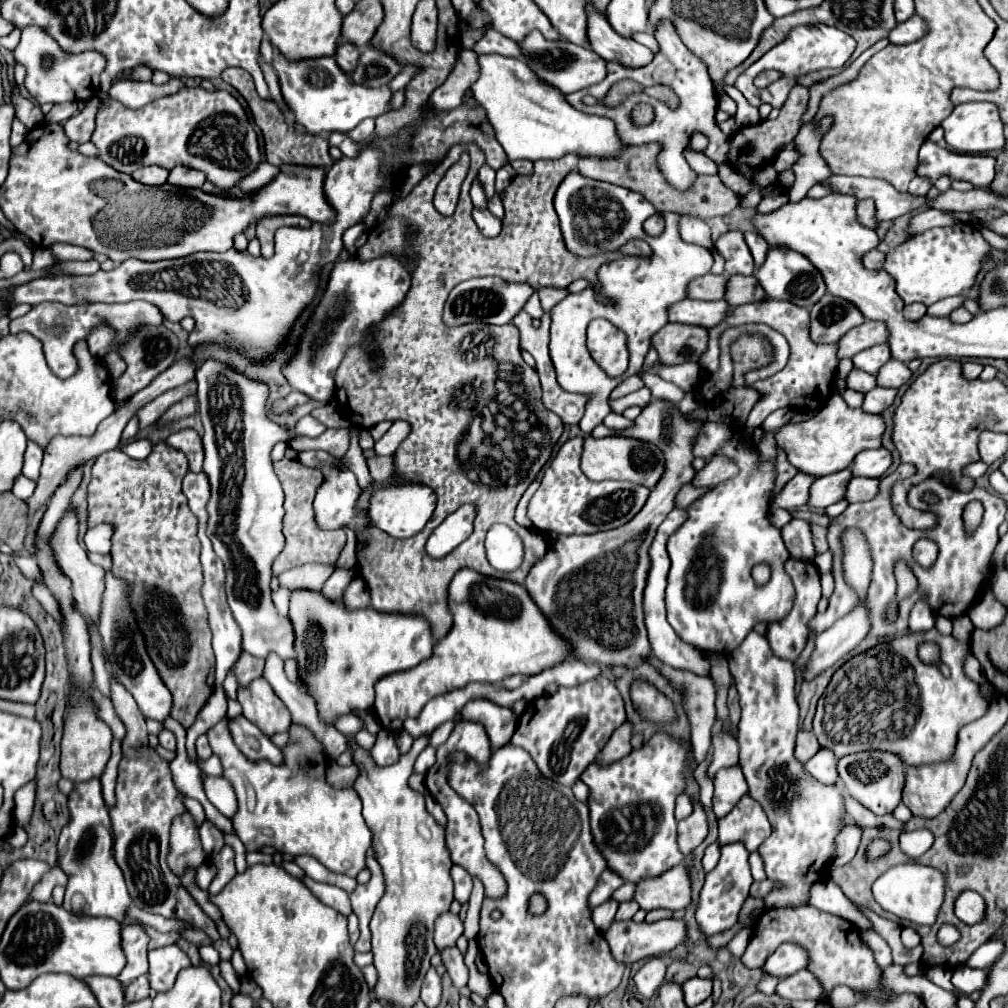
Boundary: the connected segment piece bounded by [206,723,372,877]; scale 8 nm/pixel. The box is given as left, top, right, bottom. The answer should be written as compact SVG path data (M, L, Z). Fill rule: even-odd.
M218 723L212 727L212 731L206 733L210 747L214 755L220 757L222 767L224 767L224 777L234 785L236 797L238 797L238 813L232 819L238 837L242 839L246 851L258 851L262 845L270 845L280 853L290 853L290 855L312 855L316 857L322 865L326 865L334 873L344 873L348 877L356 877L364 867L366 867L366 853L372 849L372 831L368 825L364 825L362 817L362 803L358 799L358 793L354 789L334 789L326 783L326 763L328 762L322 745L302 727L292 725L290 727L290 739L292 743L284 747L284 765L272 765L270 761L248 761L240 753L240 749L232 743L226 723Z

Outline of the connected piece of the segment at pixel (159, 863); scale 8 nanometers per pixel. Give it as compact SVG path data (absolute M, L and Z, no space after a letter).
M114 675L110 677L110 689L114 709L126 727L116 783L116 807L110 809L114 829L114 859L126 877L128 893L138 909L162 915L166 919L186 919L194 925L206 925L208 917L182 887L180 877L168 867L166 861L170 853L172 819L188 811L184 805L186 795L174 787L170 763L148 745L146 717L136 707L130 691Z

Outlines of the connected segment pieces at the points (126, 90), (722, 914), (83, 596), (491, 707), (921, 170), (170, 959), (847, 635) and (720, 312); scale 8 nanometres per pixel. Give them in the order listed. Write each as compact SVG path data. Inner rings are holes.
M124 75L120 79L116 79L116 83L112 83L110 87L110 95L114 99L118 99L120 103L124 103L126 107L144 107L148 103L152 103L154 99L160 99L164 95L172 95L182 87L182 83L178 79L170 79L164 85L154 85L152 81L136 81L132 79L132 75Z
M732 843L722 847L722 855L718 865L706 875L706 883L700 893L700 903L696 909L696 921L700 923L700 929L704 935L714 935L720 931L730 929L738 917L740 911L750 895L750 885L752 885L752 875L750 875L750 865L748 865L748 851L742 843Z
M72 505L68 507L68 511L64 511L60 523L56 523L56 527L54 527L52 535L48 535L46 543L50 545L54 559L56 559L56 565L60 567L62 575L66 575L72 583L72 597L74 597L74 603L76 603L76 611L80 611L80 615L86 617L86 621L90 625L98 623L100 603L102 603L102 595L104 595L104 575L106 575L106 571L102 567L94 565L88 559L86 549L82 549L82 545L78 543L78 513Z
M486 699L470 701L468 707L464 707L464 711L462 711L462 719L472 719L472 721L484 725L488 731L492 749L508 745L516 731L516 723L518 723L512 709L500 707Z
M926 139L920 147L916 173L932 181L940 175L950 175L952 179L970 181L974 187L990 187L994 179L994 157L952 153Z
M176 945L148 951L148 961L150 961L148 981L150 981L150 987L158 993L172 989L180 969L190 967L188 955Z
M866 593L860 597L860 605L846 617L838 619L832 627L816 637L816 649L810 657L804 679L810 681L824 669L832 667L838 659L848 655L870 633L870 611L866 607Z
M684 299L670 307L668 319L672 323L688 323L688 325L700 325L700 327L716 327L726 319L730 313L730 303L726 301L694 301Z

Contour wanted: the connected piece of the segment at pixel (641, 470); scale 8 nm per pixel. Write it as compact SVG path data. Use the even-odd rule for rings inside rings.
M588 435L584 439L582 471L592 481L606 481L606 479L632 481L632 483L652 489L664 471L664 455L658 447L654 447L650 443L642 443L638 439L626 439L626 437L594 439L592 435Z

